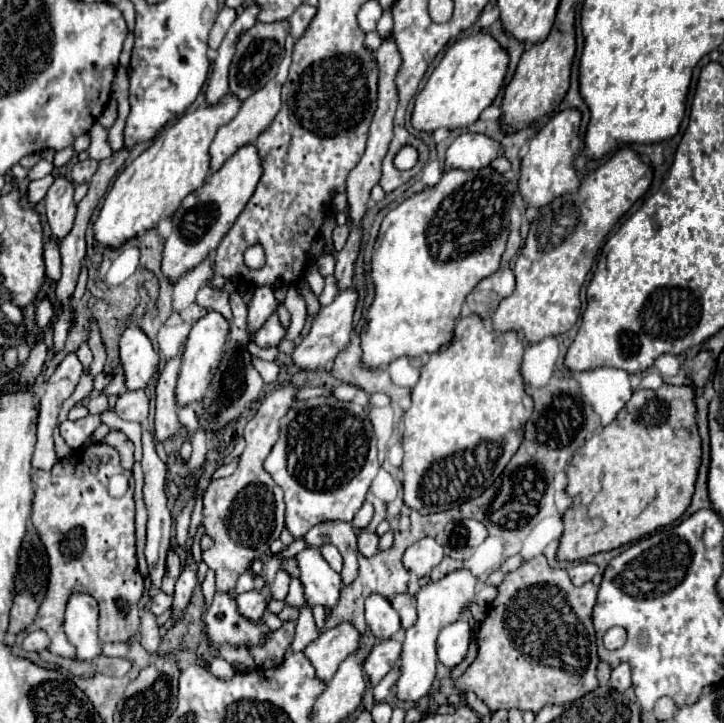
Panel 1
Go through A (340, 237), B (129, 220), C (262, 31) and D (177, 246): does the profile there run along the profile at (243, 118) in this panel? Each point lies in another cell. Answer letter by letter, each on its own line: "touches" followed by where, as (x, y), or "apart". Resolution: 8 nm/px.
A: apart
B: touches (216, 133)
C: touches (276, 71)
D: touches (233, 154)

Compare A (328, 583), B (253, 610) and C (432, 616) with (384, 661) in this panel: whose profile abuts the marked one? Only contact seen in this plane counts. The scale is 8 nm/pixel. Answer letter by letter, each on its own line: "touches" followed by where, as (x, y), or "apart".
A: apart
B: apart
C: touches (401, 648)

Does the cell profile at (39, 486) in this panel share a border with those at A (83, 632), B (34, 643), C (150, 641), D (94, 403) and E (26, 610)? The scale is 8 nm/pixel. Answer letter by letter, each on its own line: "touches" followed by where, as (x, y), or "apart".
A: touches (97, 620)
B: touches (44, 632)
C: touches (139, 624)
D: apart
E: touches (48, 575)

